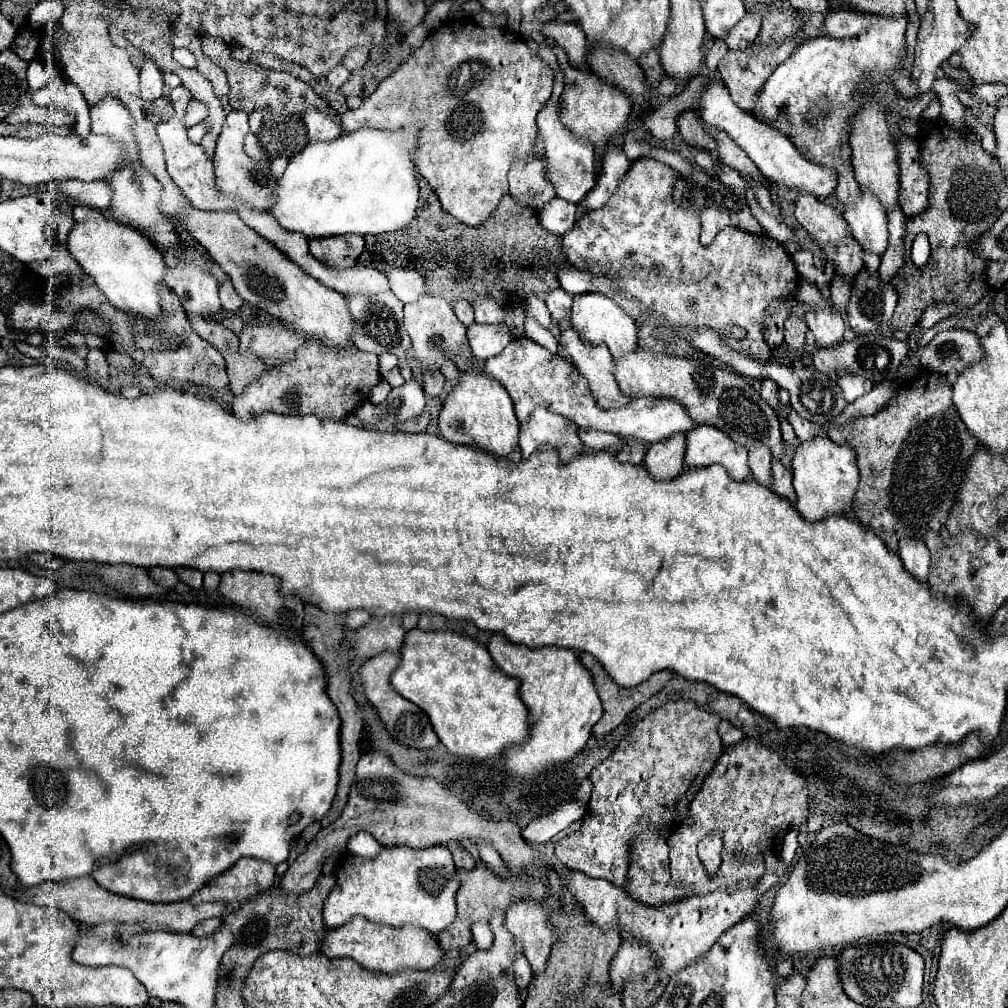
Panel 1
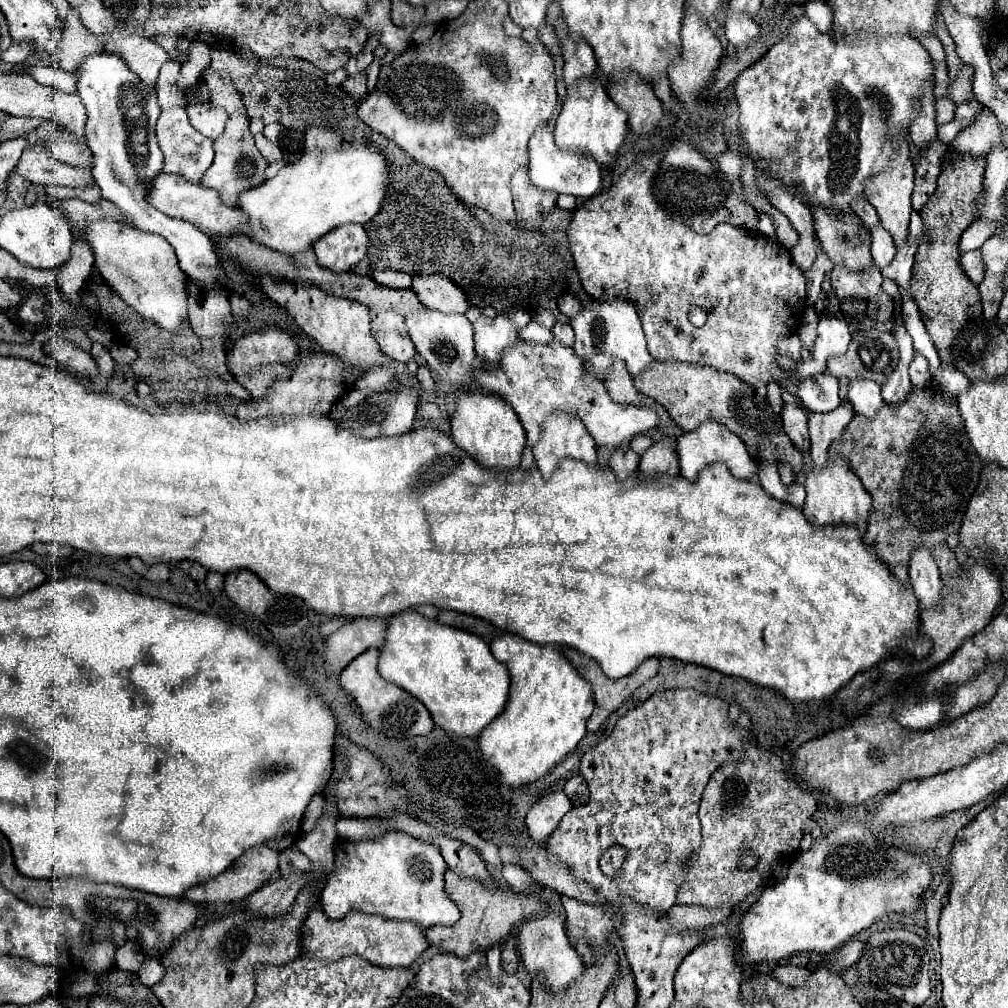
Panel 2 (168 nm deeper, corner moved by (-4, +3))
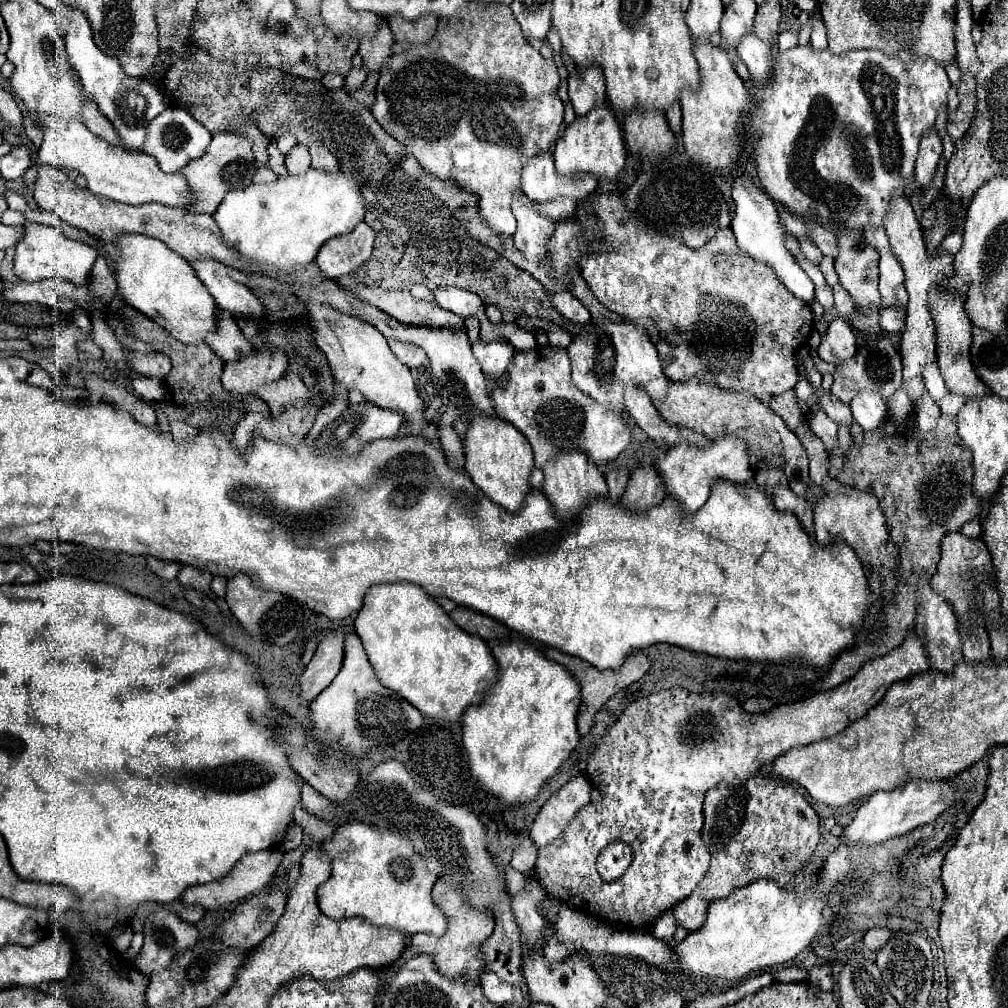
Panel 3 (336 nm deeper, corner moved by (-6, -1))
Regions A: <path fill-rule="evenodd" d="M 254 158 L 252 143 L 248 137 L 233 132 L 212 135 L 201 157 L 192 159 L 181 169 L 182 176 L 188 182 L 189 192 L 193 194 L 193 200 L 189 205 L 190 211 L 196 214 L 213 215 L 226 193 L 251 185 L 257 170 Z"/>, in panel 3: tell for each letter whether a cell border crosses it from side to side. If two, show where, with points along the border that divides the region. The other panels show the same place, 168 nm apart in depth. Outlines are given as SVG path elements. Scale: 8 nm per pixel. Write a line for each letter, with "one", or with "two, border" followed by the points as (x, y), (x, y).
A: one

